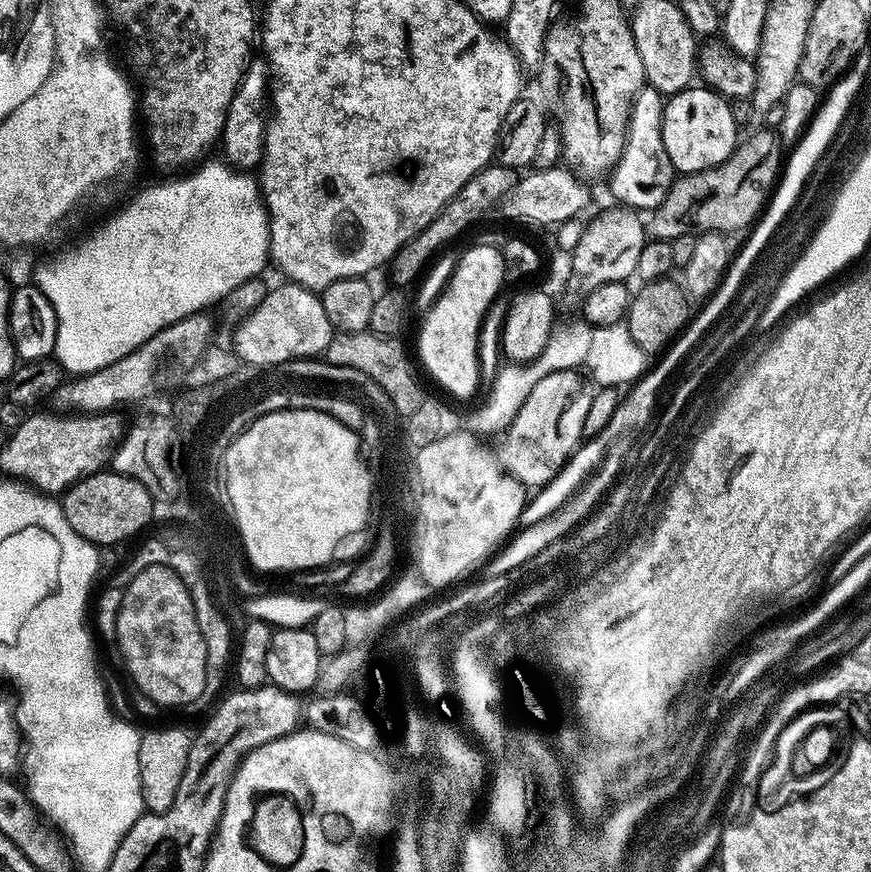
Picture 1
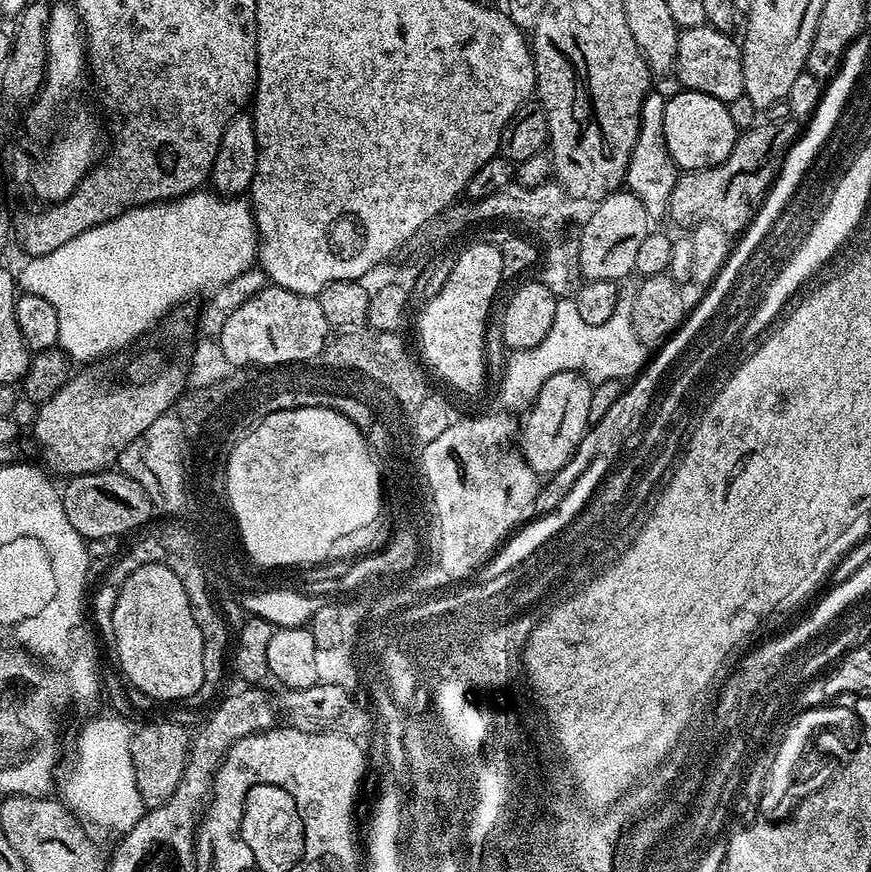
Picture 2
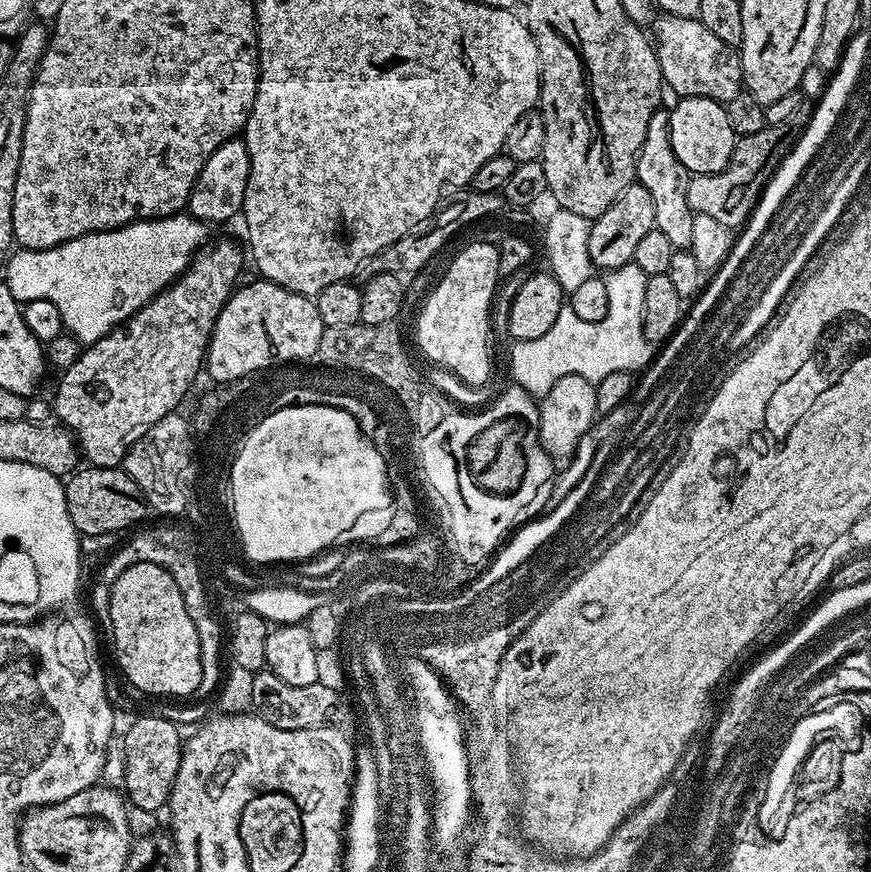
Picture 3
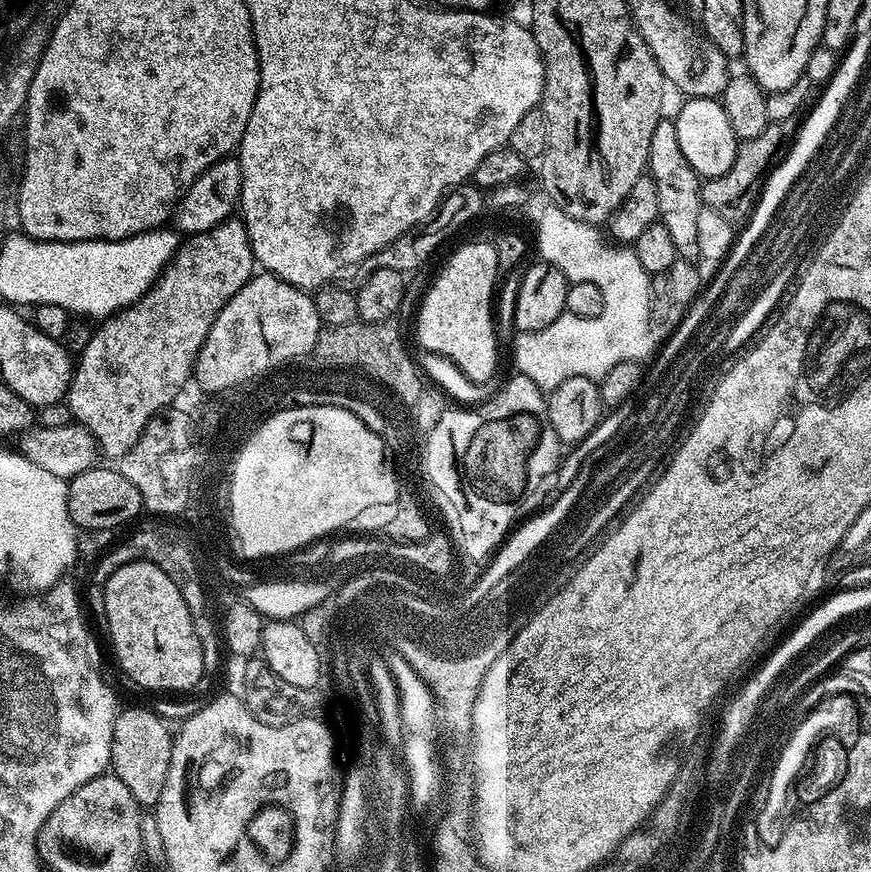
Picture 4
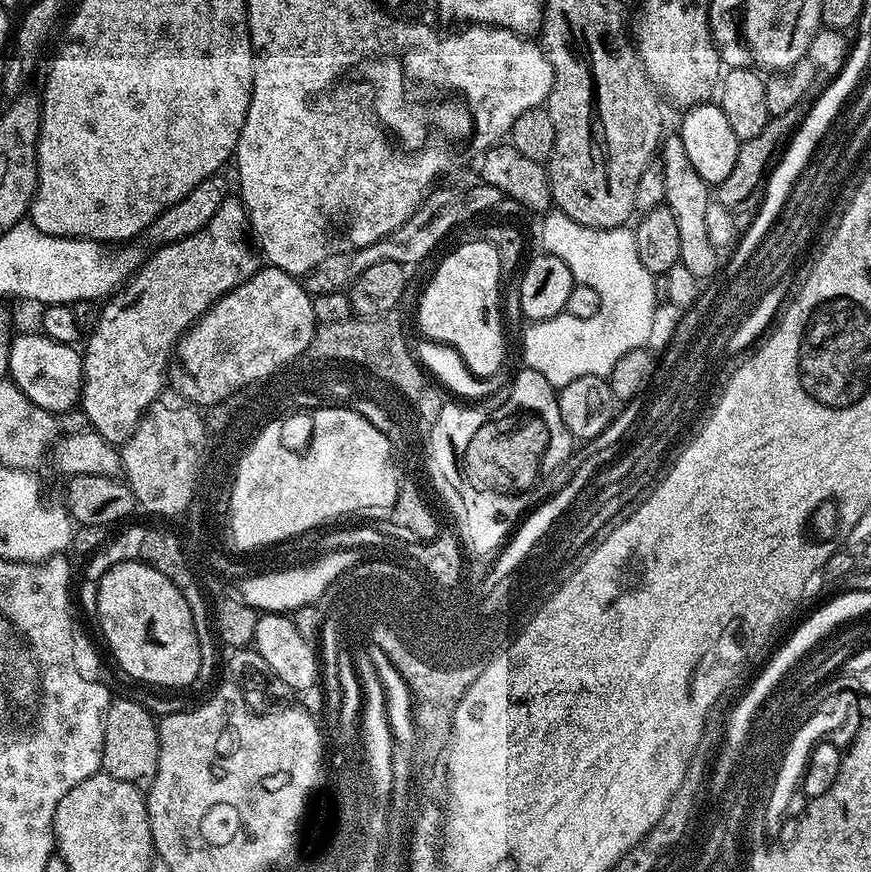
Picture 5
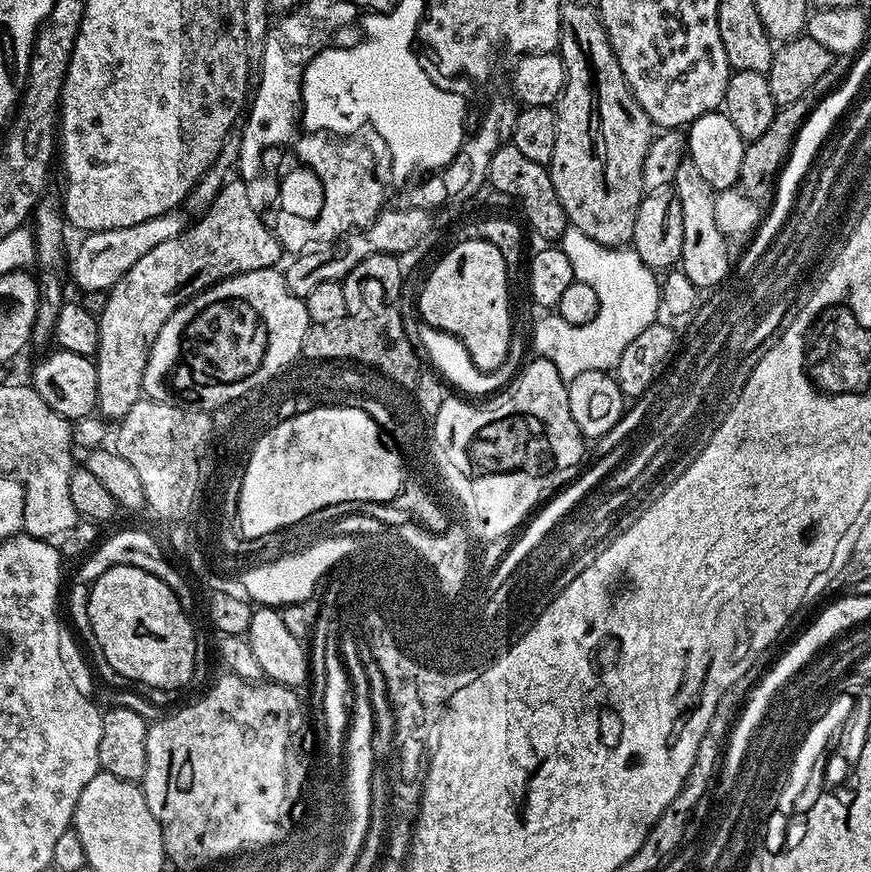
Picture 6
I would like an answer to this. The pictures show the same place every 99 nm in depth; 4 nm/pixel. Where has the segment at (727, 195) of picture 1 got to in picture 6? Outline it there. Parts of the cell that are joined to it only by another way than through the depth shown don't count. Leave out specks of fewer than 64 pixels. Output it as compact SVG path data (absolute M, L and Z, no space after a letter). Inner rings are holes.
M832 63L830 70L826 70L826 74L822 74L822 78L818 78L818 82L814 82L814 86L810 86L810 90L806 90L806 94L802 94L802 98L797 98L794 102L783 105L777 111L774 122L770 122L770 126L766 129L766 134L762 134L758 138L745 143L738 187L751 200L764 202L773 195L777 176L783 169L784 163L787 162L787 158L791 153L792 143L795 142L799 128L802 127L804 120L807 119L808 113L824 96L828 96L835 91L837 85L844 79L846 68L845 65L842 66L840 64L843 63Z

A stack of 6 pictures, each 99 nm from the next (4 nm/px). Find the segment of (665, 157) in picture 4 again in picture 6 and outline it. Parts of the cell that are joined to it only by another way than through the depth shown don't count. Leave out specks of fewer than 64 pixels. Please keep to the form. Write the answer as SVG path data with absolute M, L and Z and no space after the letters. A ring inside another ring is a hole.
M685 158L682 166L678 166L678 174L674 174L672 187L675 188L678 202L682 206L682 254L679 267L697 290L715 290L730 275L730 240L722 234L722 230L718 230L718 222L714 219L714 198L717 191L710 186L710 182L706 182L706 178L702 178L702 173L698 166L694 166L691 158Z

